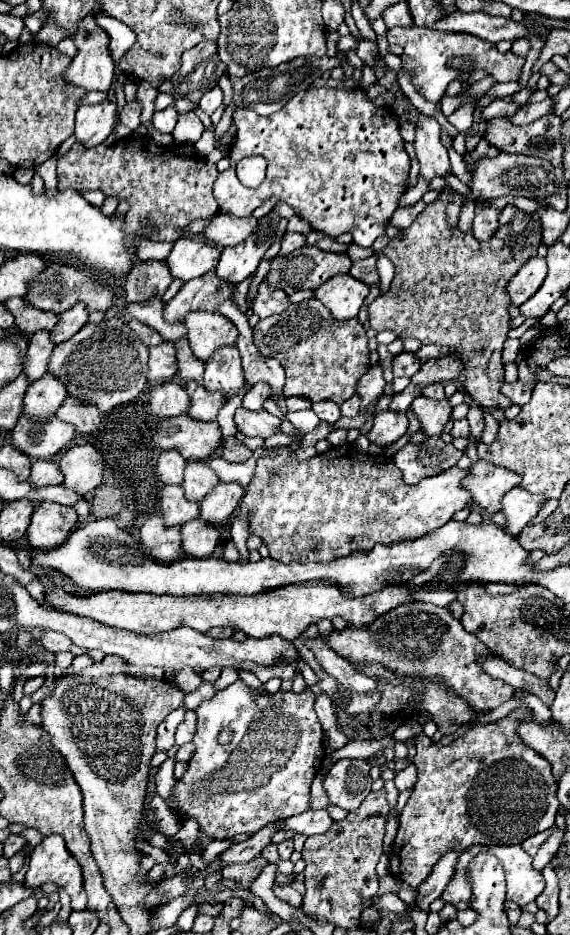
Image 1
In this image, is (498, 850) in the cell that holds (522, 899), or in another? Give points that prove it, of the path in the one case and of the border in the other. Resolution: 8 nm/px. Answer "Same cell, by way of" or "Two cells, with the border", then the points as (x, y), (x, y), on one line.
Same cell, by way of (526, 896)

